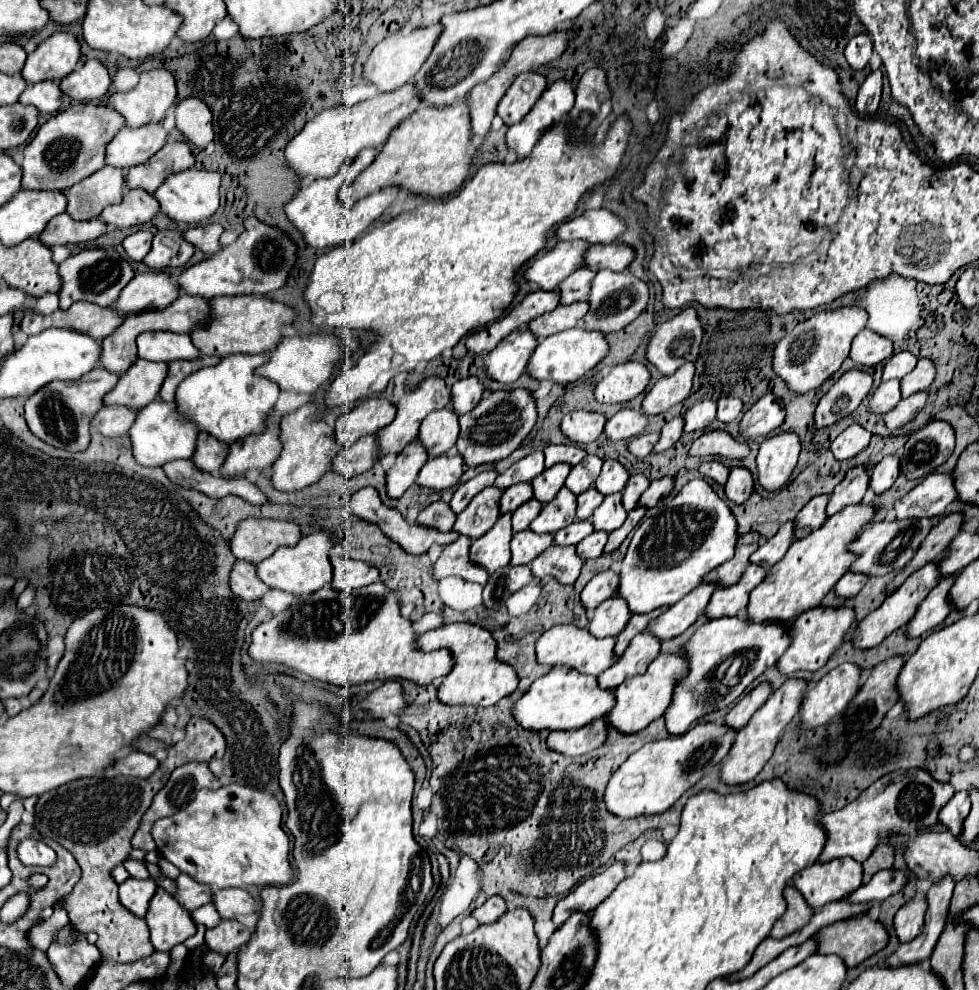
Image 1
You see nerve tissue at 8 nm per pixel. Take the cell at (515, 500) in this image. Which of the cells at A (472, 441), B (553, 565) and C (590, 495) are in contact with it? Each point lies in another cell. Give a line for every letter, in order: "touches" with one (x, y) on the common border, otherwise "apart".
A: apart
B: apart
C: apart

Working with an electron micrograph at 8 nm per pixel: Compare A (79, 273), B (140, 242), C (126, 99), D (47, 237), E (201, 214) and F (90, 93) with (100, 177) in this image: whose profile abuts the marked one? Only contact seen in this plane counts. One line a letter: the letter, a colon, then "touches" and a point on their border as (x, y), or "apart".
A: apart
B: apart
C: apart
D: touches (79, 220)
E: apart
F: apart

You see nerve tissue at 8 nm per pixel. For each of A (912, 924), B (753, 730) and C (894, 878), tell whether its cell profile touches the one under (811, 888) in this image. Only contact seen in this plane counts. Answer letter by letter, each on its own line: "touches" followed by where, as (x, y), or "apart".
A: apart
B: apart
C: touches (853, 889)

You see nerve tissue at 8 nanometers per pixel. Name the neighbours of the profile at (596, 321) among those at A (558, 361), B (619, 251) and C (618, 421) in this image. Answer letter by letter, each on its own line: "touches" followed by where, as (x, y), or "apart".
A: touches (593, 329)
B: touches (612, 270)
C: apart

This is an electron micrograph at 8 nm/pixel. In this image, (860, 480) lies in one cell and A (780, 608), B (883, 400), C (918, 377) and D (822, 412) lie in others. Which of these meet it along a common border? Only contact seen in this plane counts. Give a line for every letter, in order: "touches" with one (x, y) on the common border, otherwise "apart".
A: touches (844, 507)
B: apart
C: apart
D: apart

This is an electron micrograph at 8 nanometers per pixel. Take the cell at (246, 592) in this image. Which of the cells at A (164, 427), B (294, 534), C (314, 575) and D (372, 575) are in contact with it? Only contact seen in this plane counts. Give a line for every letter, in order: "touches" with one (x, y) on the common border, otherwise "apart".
A: apart
B: touches (247, 561)
C: touches (260, 578)
D: apart

